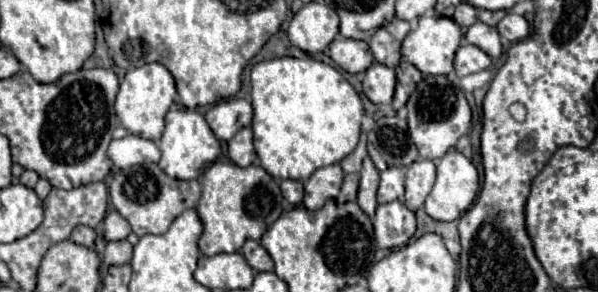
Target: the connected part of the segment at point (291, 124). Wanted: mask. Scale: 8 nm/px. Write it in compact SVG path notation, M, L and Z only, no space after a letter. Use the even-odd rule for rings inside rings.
M291 56L263 60L251 70L251 86L255 152L271 176L303 182L317 168L339 164L355 150L365 108L355 88L333 66Z

